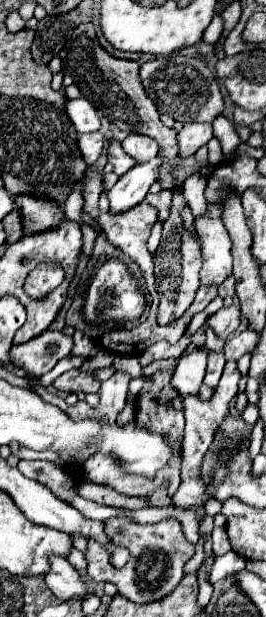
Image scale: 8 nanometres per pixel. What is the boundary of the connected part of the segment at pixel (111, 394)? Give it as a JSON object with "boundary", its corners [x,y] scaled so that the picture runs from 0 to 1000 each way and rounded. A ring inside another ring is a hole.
{"boundary":[[[451,600],[421,613],[383,619],[376,635],[365,635],[376,645],[368,661],[346,661],[323,652],[293,652],[286,658],[248,658],[248,652],[226,642],[173,635],[173,629],[135,629],[135,635],[173,652],[195,652],[218,661],[233,661],[263,677],[398,677],[406,684],[429,684],[474,655],[481,619],[489,619],[489,609],[474,603],[451,603]]]}

